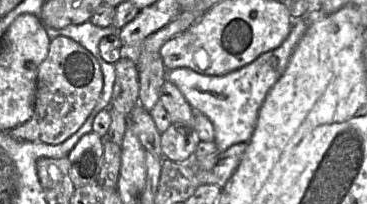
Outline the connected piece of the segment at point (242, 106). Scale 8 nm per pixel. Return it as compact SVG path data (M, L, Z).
M306 18L296 19L288 37L279 47L261 54L248 65L226 75L203 75L189 68L166 70L166 79L180 90L193 110L199 110L211 121L218 152L224 152L239 142L249 142L256 126L259 109L269 90L286 70L290 57L305 34L307 26Z

